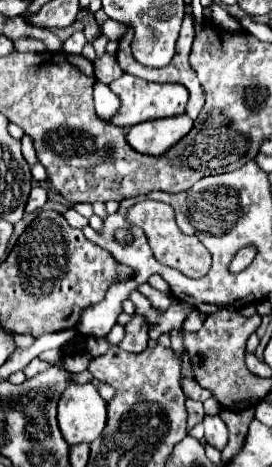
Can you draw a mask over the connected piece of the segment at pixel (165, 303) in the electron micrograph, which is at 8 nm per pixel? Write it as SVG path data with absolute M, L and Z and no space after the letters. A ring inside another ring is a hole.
M141 283L141 285L137 287L137 291L139 291L141 295L145 295L159 313L165 313L165 311L169 309L169 305L171 305L171 295L153 289L149 283Z

